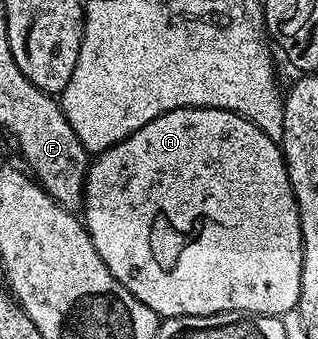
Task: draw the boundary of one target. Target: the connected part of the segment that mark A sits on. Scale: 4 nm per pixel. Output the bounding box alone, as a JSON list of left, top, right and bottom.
[84,109,302,318]

